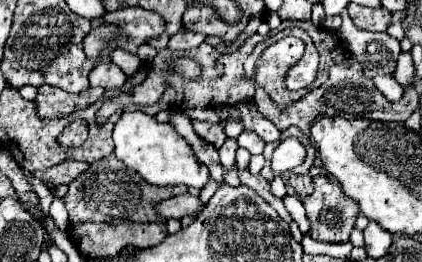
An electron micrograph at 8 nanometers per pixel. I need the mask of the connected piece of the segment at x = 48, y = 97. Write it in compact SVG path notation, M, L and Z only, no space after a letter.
M42 85L38 87L38 95L34 99L36 113L44 121L52 121L56 117L68 117L74 111L82 111L90 107L94 101L98 101L104 95L104 89L86 89L82 93L68 93L58 87Z

